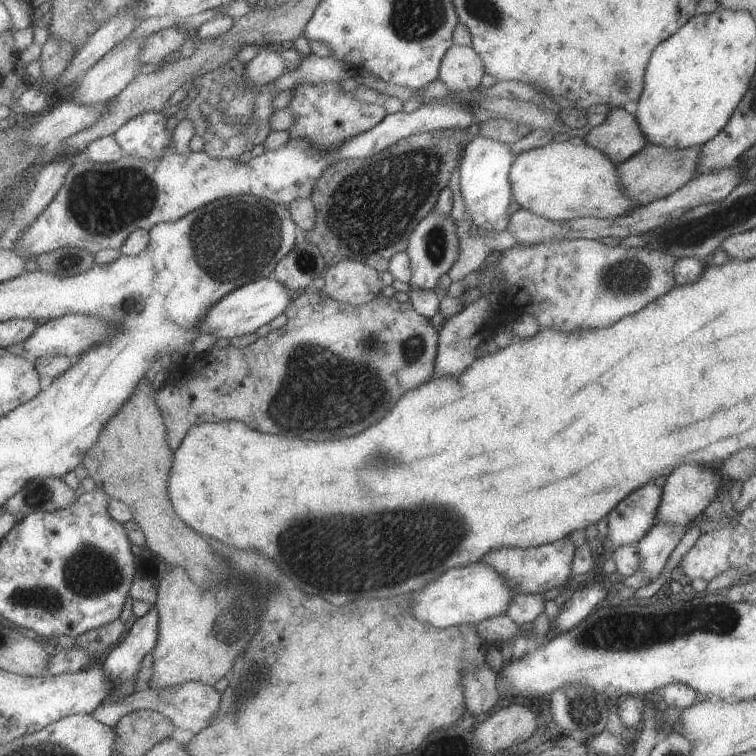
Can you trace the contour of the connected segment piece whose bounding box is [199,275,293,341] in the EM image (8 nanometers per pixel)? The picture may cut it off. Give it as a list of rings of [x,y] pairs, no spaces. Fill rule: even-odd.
[[[273,275],[238,288],[209,310],[199,334],[211,334],[218,341],[257,332],[261,326],[273,322],[279,314],[287,313],[289,306],[293,304],[291,294],[289,287],[281,284]]]

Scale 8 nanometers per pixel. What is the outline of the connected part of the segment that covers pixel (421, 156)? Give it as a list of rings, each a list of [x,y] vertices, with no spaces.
[[[447,128],[411,135],[375,156],[349,158],[349,162],[337,160],[331,164],[313,188],[311,200],[317,206],[317,222],[315,232],[309,232],[309,242],[317,242],[327,264],[335,266],[341,261],[355,261],[368,264],[379,272],[387,272],[393,256],[408,250],[413,231],[436,209],[453,172],[460,170],[465,153],[463,148],[468,145],[462,142],[467,138],[468,129]]]

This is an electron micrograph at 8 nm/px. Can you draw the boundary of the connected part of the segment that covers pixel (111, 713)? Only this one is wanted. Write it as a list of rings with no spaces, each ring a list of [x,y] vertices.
[[[189,681],[185,684],[179,684],[179,686],[169,686],[163,690],[157,690],[157,688],[151,688],[150,686],[143,687],[143,690],[136,689],[133,694],[127,694],[123,700],[117,700],[117,702],[107,701],[105,704],[101,704],[93,716],[101,722],[109,726],[117,726],[127,714],[135,712],[139,709],[155,710],[171,718],[176,723],[177,728],[183,730],[190,730],[195,735],[201,732],[204,728],[207,728],[212,722],[217,712],[222,707],[222,694],[219,694],[219,690],[215,690],[213,684],[205,684],[201,681]]]

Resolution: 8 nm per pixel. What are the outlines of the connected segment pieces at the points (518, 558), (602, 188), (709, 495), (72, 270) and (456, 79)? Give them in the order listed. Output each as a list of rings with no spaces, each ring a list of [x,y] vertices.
[[[567,538],[538,547],[517,548],[515,546],[501,546],[492,550],[481,562],[493,566],[509,586],[519,594],[540,594],[553,588],[567,586],[572,576],[572,558],[575,556],[575,547]]]
[[[578,137],[563,142],[551,141],[545,146],[522,152],[516,158],[510,174],[513,202],[521,209],[557,222],[585,216],[613,220],[634,208],[629,196],[619,186],[615,165],[608,155]]]
[[[683,464],[677,466],[662,486],[661,502],[657,506],[657,517],[669,524],[681,524],[690,526],[696,523],[705,508],[711,501],[718,499],[717,488],[721,476],[717,474],[716,466],[695,466],[695,464]]]
[[[63,247],[50,253],[37,255],[34,259],[39,266],[39,271],[47,274],[51,272],[60,277],[83,274],[96,265],[94,254],[75,247]]]
[[[454,44],[442,62],[440,78],[452,92],[468,91],[481,86],[485,73],[483,57],[474,45]]]

